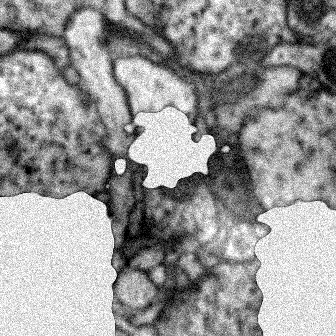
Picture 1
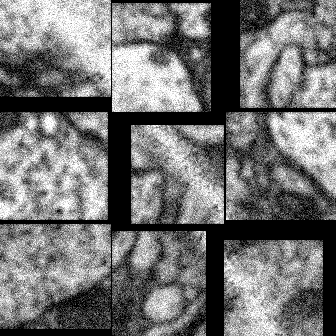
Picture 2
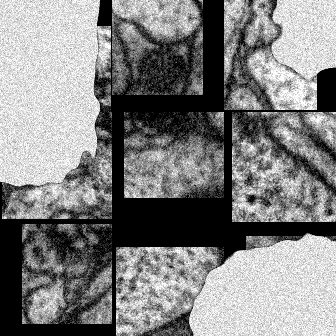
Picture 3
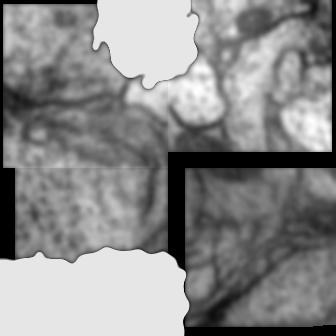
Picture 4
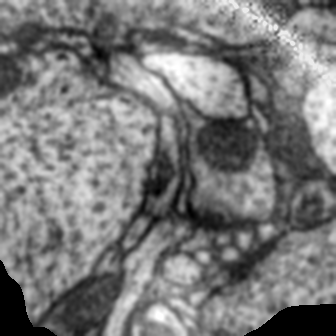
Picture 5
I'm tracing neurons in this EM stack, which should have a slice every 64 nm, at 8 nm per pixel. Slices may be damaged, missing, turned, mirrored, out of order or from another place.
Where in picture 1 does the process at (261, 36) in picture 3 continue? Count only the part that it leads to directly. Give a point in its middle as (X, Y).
(244, 92)

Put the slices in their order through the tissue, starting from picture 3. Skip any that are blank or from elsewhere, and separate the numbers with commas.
3, 4, 2, 5, 1

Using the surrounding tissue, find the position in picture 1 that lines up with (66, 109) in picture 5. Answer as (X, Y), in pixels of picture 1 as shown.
(34, 112)

